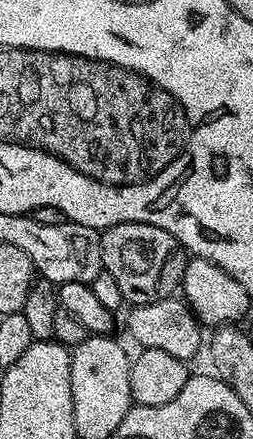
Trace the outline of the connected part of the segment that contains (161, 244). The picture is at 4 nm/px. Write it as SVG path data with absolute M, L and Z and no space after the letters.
M124 221L101 233L101 264L119 283L130 306L159 303L180 290L187 251L166 229L138 221Z

